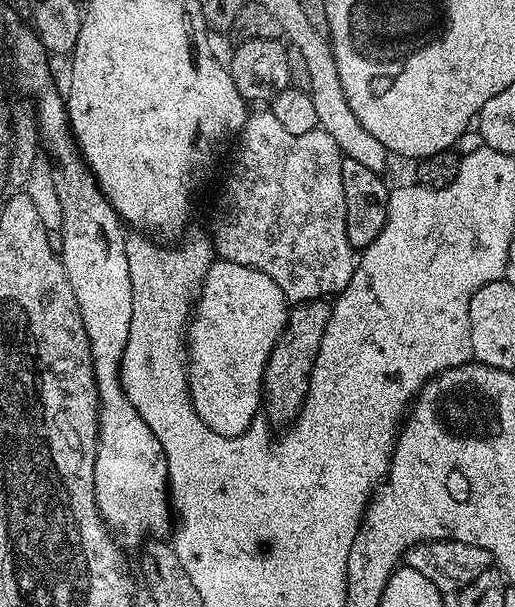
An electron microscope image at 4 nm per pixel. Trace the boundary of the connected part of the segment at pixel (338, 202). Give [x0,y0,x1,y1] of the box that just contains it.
[210,111,358,303]

